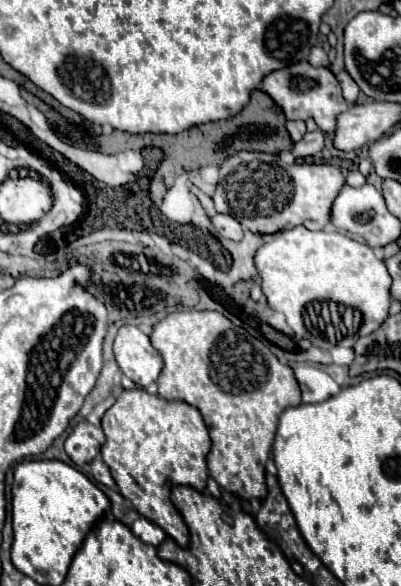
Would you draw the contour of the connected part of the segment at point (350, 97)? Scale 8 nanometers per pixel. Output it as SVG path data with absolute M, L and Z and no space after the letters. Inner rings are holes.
M341 71L341 73L337 75L337 79L339 79L339 83L341 83L345 101L347 101L347 103L355 103L355 101L357 101L357 95L359 95L359 87L357 87L357 83L347 75L347 71Z

